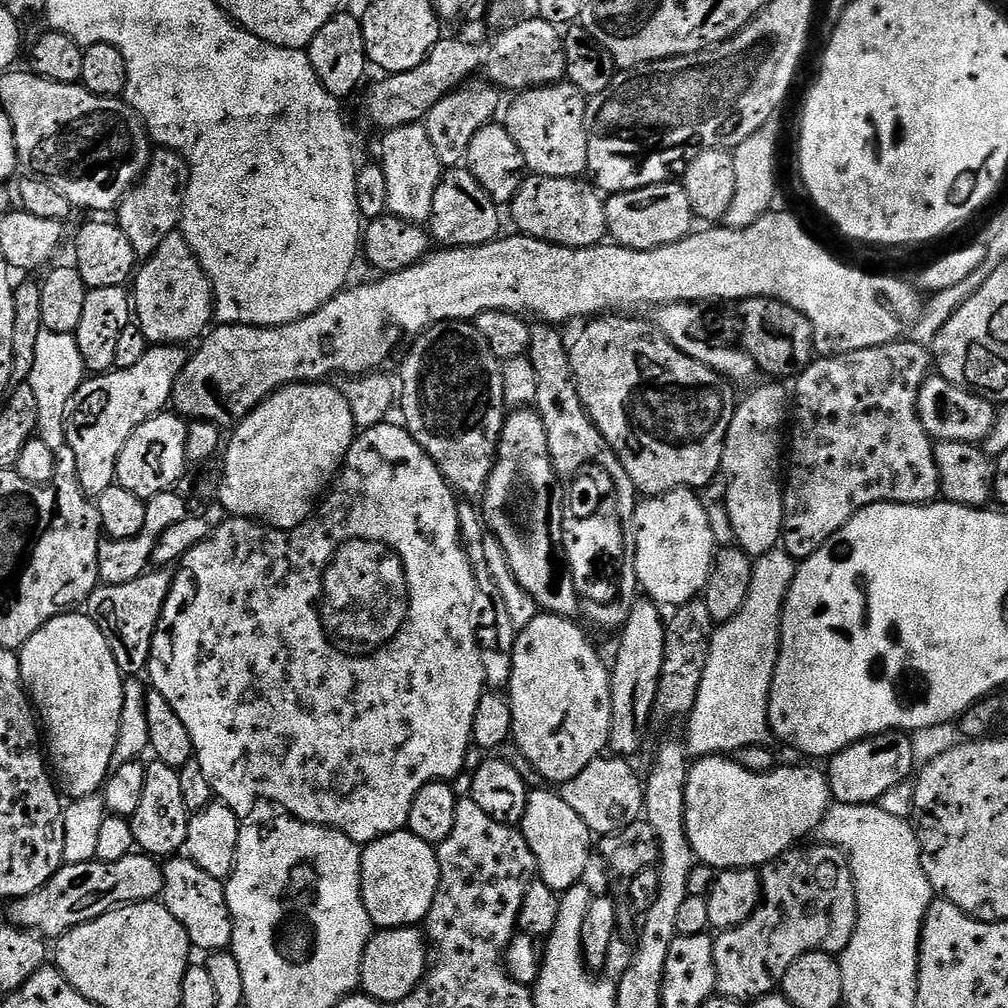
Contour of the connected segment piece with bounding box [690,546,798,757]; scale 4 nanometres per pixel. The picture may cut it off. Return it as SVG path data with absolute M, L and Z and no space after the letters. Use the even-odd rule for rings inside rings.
M780 546L765 556L755 557L750 594L742 610L734 619L723 621L713 631L696 708L690 717L691 723L700 727L692 732L691 751L696 751L697 757L732 754L745 744L764 744L769 739L768 695L772 693L772 679L780 657L784 600L796 577L797 567L797 561Z

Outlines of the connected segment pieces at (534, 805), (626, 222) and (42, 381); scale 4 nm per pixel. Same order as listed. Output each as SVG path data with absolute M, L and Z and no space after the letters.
M529 791L522 831L536 859L538 879L550 890L563 894L585 879L592 864L592 841L594 835L586 822L568 806L555 791Z
M680 182L655 184L633 192L617 192L607 197L604 209L608 236L621 248L633 248L639 252L684 240L694 228L690 198L686 198L686 190Z
M42 331L38 334L38 347L34 350L34 370L30 370L29 384L38 398L38 439L46 442L50 450L65 447L68 439L70 405L75 401L76 391L86 379L82 350L71 332Z

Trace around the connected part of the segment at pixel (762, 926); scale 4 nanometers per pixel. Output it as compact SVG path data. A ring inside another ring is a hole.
M816 842L813 848L797 846L782 853L776 860L771 860L769 864L762 868L762 895L760 905L754 910L754 914L736 928L723 929L714 940L714 970L716 971L716 991L719 995L729 996L732 1000L741 1002L751 1002L759 1000L760 997L775 993L781 987L786 970L794 966L794 962L800 956L805 956L807 952L827 952L829 954L839 954L847 948L850 938L854 934L856 925L856 887L852 877L852 867L848 865L848 857L841 849L823 842Z

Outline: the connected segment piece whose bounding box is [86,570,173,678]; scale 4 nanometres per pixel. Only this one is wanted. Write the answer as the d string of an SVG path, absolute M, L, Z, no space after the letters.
M152 570L147 574L134 578L134 582L125 584L105 584L101 583L88 595L86 601L87 615L92 617L92 621L100 627L110 650L114 654L114 662L118 662L121 673L128 678L136 678L148 667L150 650L154 642L156 627L162 614L162 606L168 597L168 591L172 585L173 573L168 570Z

